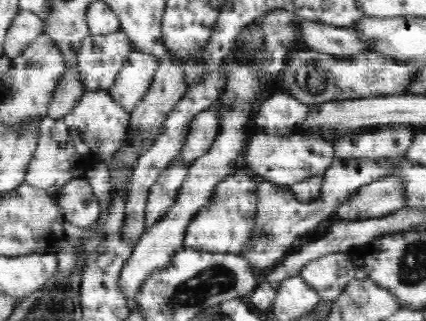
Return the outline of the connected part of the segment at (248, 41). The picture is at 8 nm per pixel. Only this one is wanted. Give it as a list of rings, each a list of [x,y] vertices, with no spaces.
[[[256,21],[246,26],[240,32],[236,43],[236,49],[226,58],[220,70],[227,72],[227,86],[225,92],[220,96],[218,102],[221,118],[221,135],[212,144],[207,153],[197,158],[189,168],[186,180],[184,180],[182,188],[178,193],[172,208],[166,212],[166,216],[160,219],[156,224],[146,226],[144,234],[141,234],[139,241],[134,244],[130,258],[124,263],[120,272],[120,293],[126,295],[126,301],[133,304],[135,294],[141,287],[142,283],[158,269],[163,269],[170,259],[182,248],[184,235],[190,221],[198,214],[200,208],[207,205],[212,198],[212,193],[216,190],[216,185],[230,175],[241,154],[245,150],[248,138],[245,136],[246,125],[248,124],[248,116],[251,112],[252,105],[256,100],[261,100],[261,95],[267,93],[265,84],[260,83],[260,75],[252,66],[246,65],[246,60],[254,60],[259,57],[263,51],[263,30],[257,25]]]

